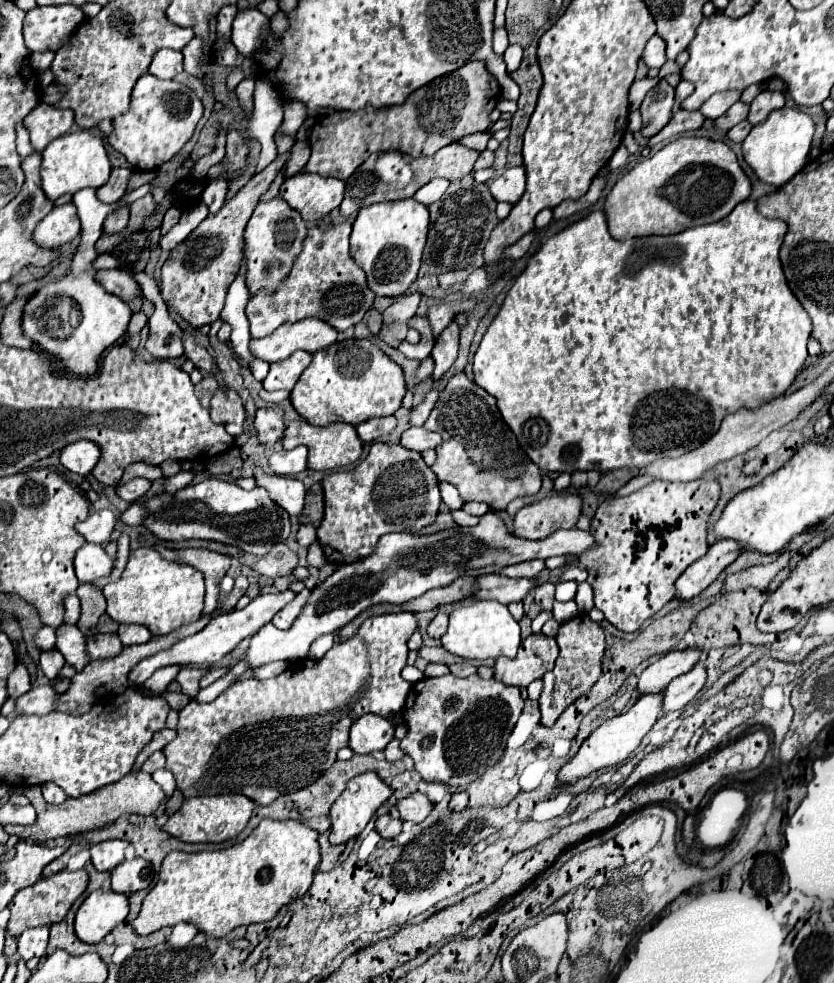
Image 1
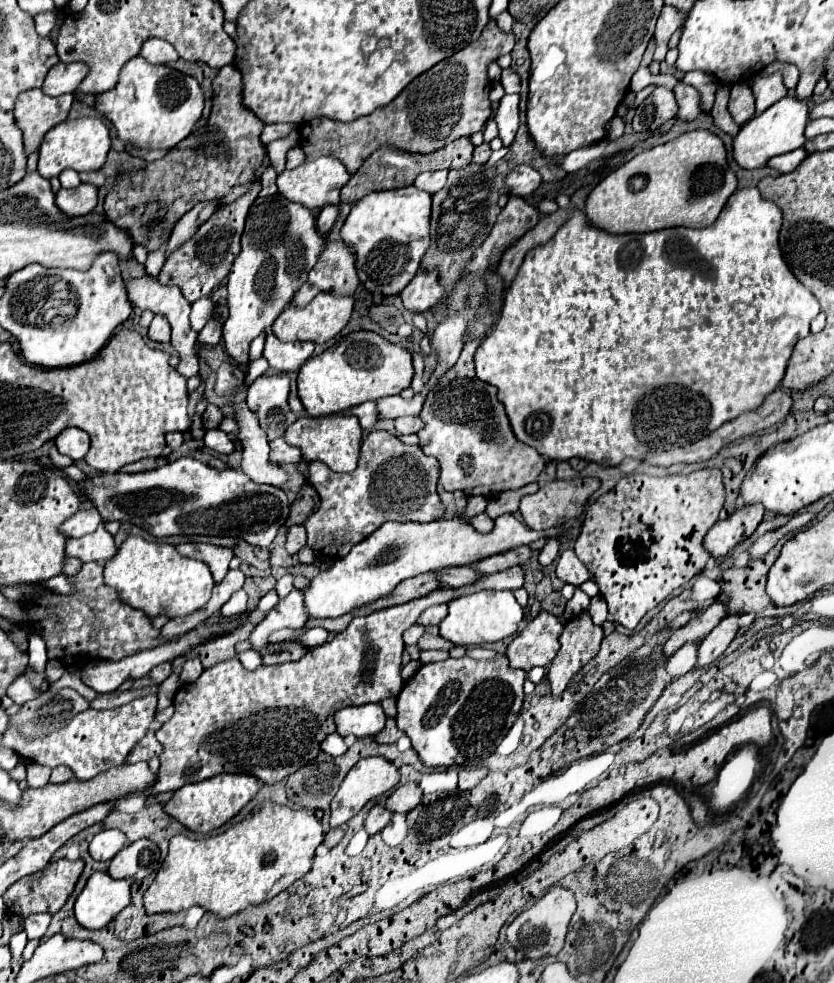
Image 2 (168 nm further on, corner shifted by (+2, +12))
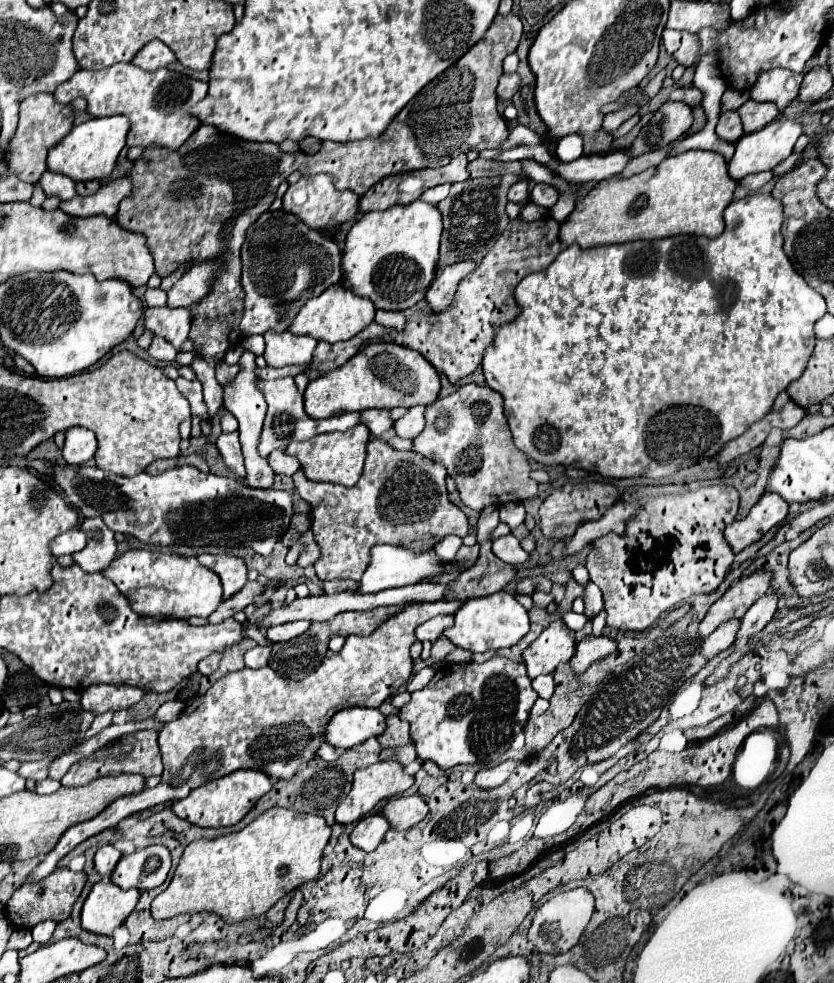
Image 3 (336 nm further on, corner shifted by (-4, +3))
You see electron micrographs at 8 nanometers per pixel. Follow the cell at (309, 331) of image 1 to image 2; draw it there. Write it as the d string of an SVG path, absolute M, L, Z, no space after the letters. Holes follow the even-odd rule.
M320 293L318 297L314 297L314 301L310 301L302 309L284 309L276 317L276 321L270 329L280 341L324 343L324 341L332 339L334 335L338 335L346 327L346 323L350 321L352 309L354 309L354 301L350 301L350 297L334 297L332 293Z

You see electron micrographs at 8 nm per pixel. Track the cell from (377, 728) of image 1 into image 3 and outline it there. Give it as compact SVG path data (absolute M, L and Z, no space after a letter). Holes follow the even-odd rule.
M344 708L332 716L326 726L326 742L334 748L354 748L364 740L382 734L386 718L378 708Z

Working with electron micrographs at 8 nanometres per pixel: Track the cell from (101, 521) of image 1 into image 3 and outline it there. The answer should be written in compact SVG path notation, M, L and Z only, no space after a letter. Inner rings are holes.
M72 528L72 530L66 530L64 534L56 536L52 542L50 542L50 552L54 558L62 556L62 554L74 554L78 550L84 548L84 542L88 542L86 534L78 528Z

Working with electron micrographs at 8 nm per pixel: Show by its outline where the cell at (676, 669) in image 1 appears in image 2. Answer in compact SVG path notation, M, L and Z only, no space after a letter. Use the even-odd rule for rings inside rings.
M714 603L712 607L708 607L704 613L692 617L684 627L680 627L664 645L662 645L662 653L664 657L670 657L674 651L678 651L684 643L690 641L702 641L702 637L706 637L718 623L720 619L726 615L726 607L722 603Z

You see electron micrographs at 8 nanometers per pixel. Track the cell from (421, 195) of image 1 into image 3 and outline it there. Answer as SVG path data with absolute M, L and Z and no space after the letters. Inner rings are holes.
M440 184L440 186L434 186L434 188L426 190L426 192L420 196L420 200L436 206L438 202L442 202L442 200L448 196L448 192L450 192L450 184Z

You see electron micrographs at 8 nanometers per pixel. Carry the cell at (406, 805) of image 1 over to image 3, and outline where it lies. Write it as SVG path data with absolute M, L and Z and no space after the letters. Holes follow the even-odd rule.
M422 796L390 798L388 804L382 808L382 814L390 822L390 828L408 830L410 826L426 818L428 804L422 800Z

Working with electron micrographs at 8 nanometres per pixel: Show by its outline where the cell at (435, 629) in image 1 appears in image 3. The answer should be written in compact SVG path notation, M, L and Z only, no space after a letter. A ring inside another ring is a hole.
M434 616L432 620L428 620L428 622L424 622L424 624L420 624L418 628L416 628L416 638L422 642L422 640L430 640L430 642L434 642L436 638L440 638L442 636L442 632L446 630L446 628L450 628L454 624L454 616Z

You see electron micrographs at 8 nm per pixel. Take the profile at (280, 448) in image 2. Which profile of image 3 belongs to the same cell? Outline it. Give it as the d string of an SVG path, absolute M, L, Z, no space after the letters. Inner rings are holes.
M282 450L272 452L268 456L268 464L276 474L286 474L286 476L292 476L296 470L300 470L300 462L296 458L290 458Z

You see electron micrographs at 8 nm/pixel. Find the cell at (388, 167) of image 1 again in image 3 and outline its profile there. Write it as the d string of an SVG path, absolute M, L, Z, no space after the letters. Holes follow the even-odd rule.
M460 154L456 156L448 166L444 168L424 168L424 170L414 170L414 172L408 172L408 174L396 174L396 176L388 176L384 178L382 182L378 182L376 186L372 186L362 198L360 198L360 212L370 212L370 210L386 210L390 206L396 206L396 204L410 204L414 200L418 200L422 196L424 190L436 186L436 184L444 184L444 182L464 182L470 174L466 170L468 166L468 160L466 160L466 154Z

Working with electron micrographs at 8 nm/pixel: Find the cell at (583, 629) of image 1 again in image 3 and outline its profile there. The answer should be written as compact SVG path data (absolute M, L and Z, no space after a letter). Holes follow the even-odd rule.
M586 636L584 640L578 642L576 654L570 660L570 666L574 672L584 672L592 662L614 654L618 648L618 642L608 636Z

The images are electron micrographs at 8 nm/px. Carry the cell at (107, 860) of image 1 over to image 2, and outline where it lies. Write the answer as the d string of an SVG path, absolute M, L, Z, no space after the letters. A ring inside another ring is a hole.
M102 829L90 841L90 855L94 861L110 861L126 845L126 835L120 829Z

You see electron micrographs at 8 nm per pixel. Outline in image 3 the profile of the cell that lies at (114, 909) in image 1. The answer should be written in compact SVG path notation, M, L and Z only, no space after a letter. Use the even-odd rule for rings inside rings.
M98 882L90 890L82 908L82 926L88 932L110 936L134 910L140 890L122 890L112 882Z

